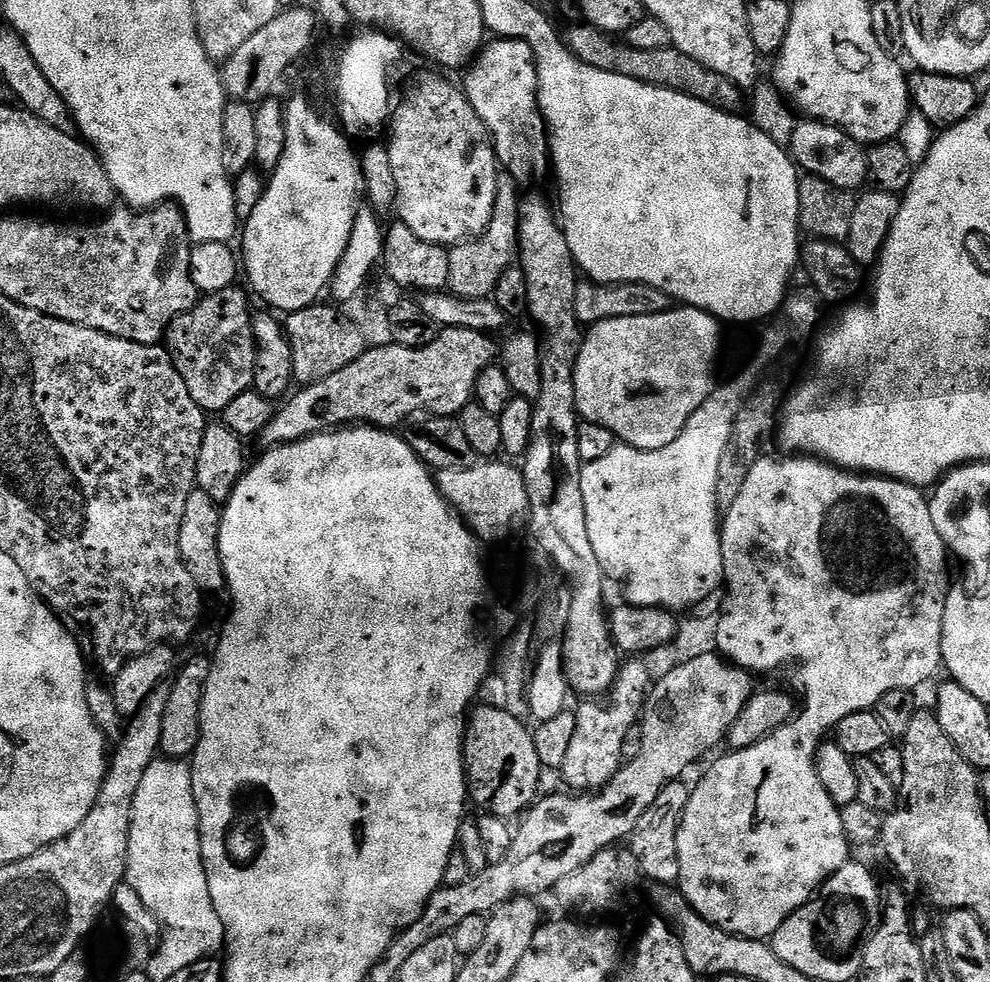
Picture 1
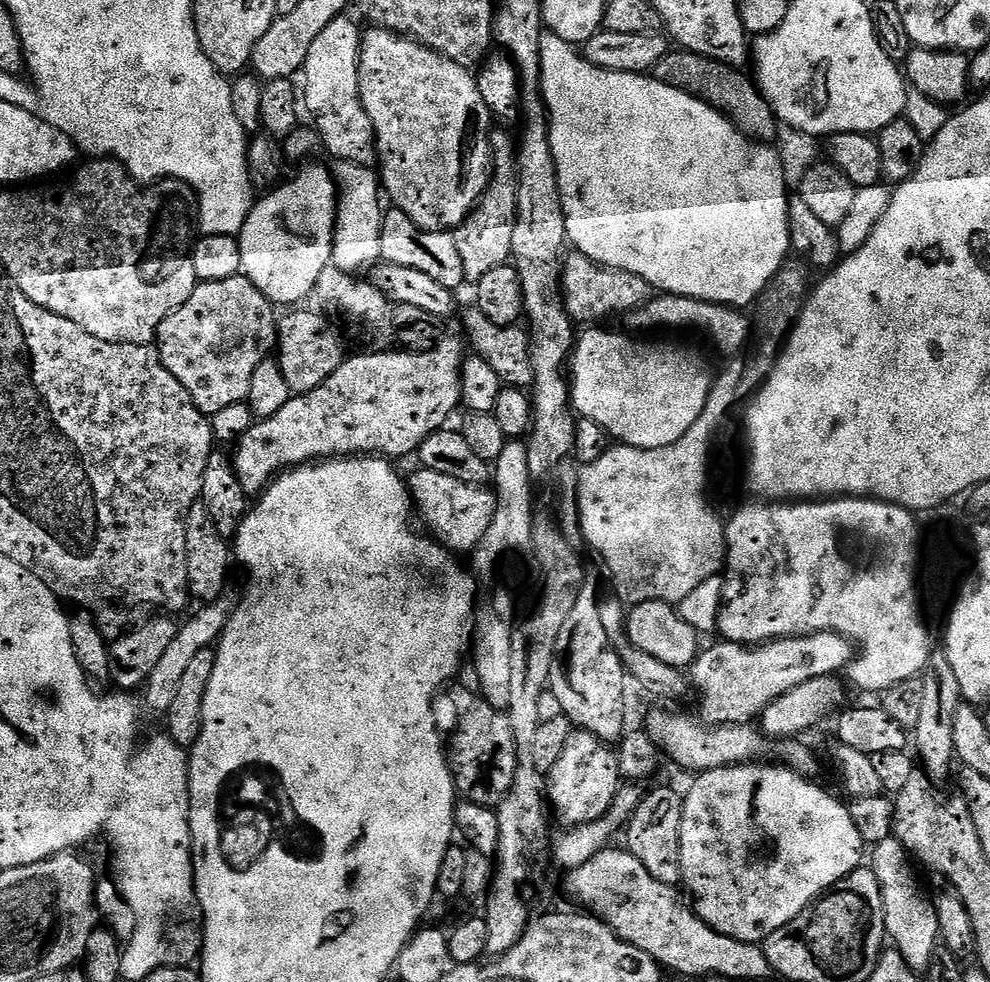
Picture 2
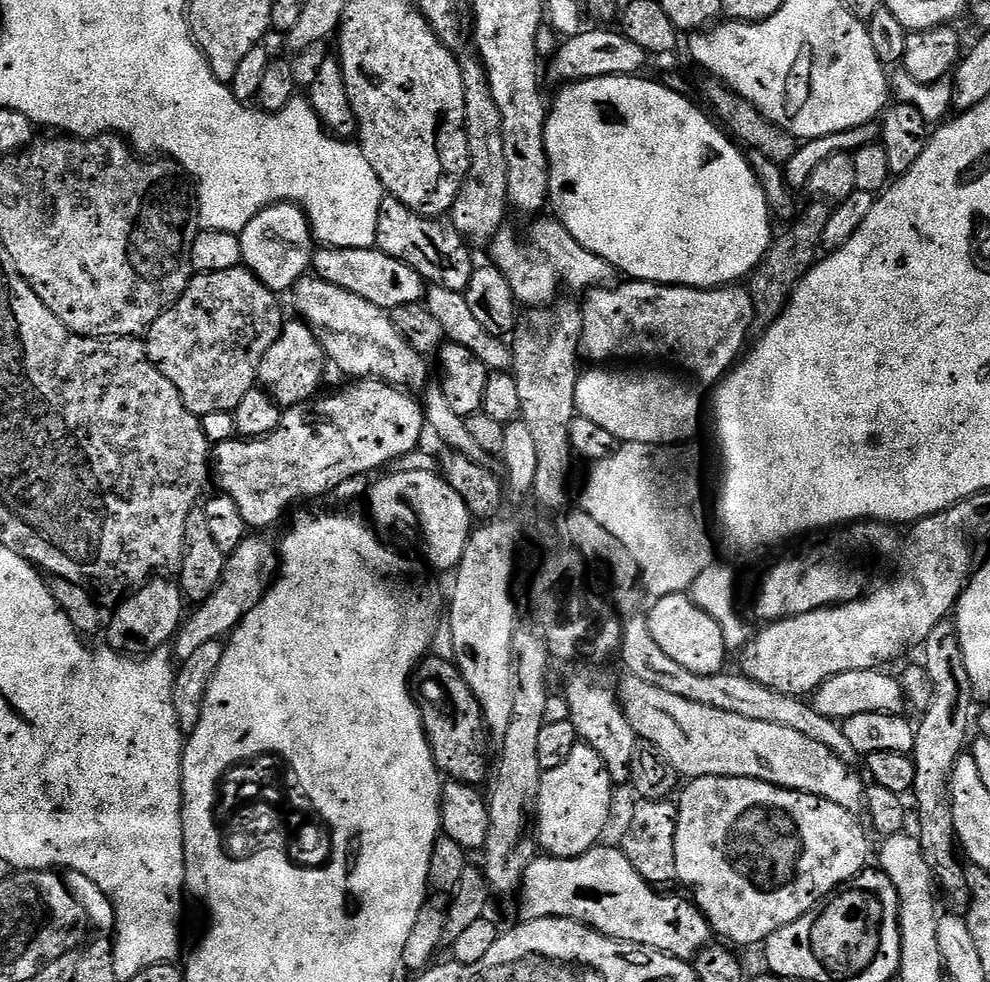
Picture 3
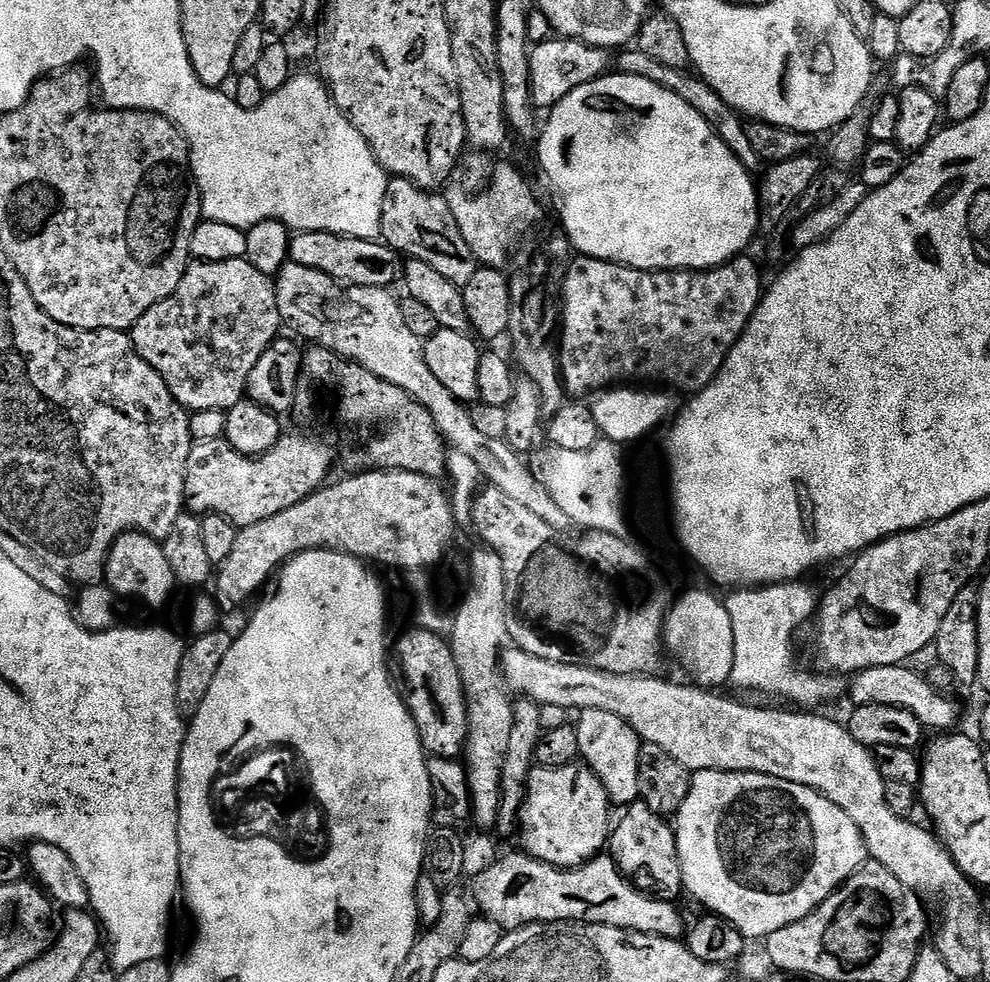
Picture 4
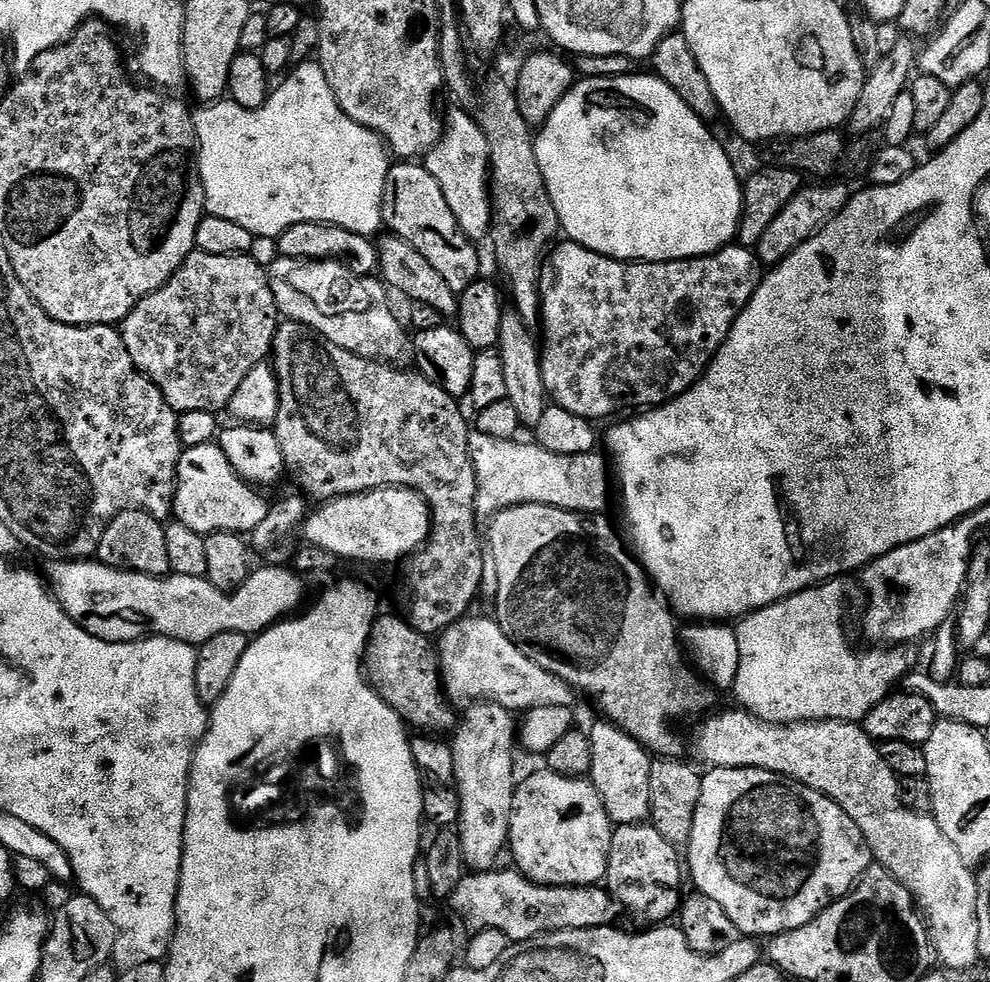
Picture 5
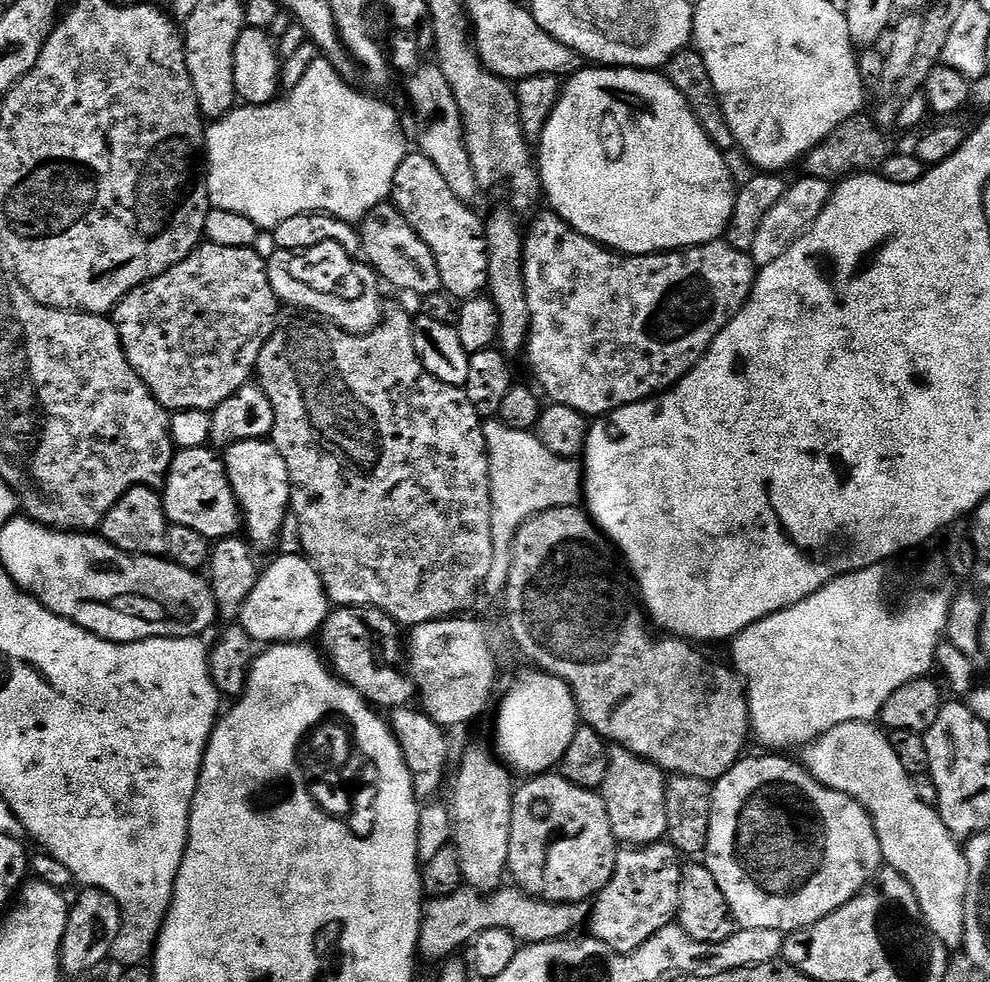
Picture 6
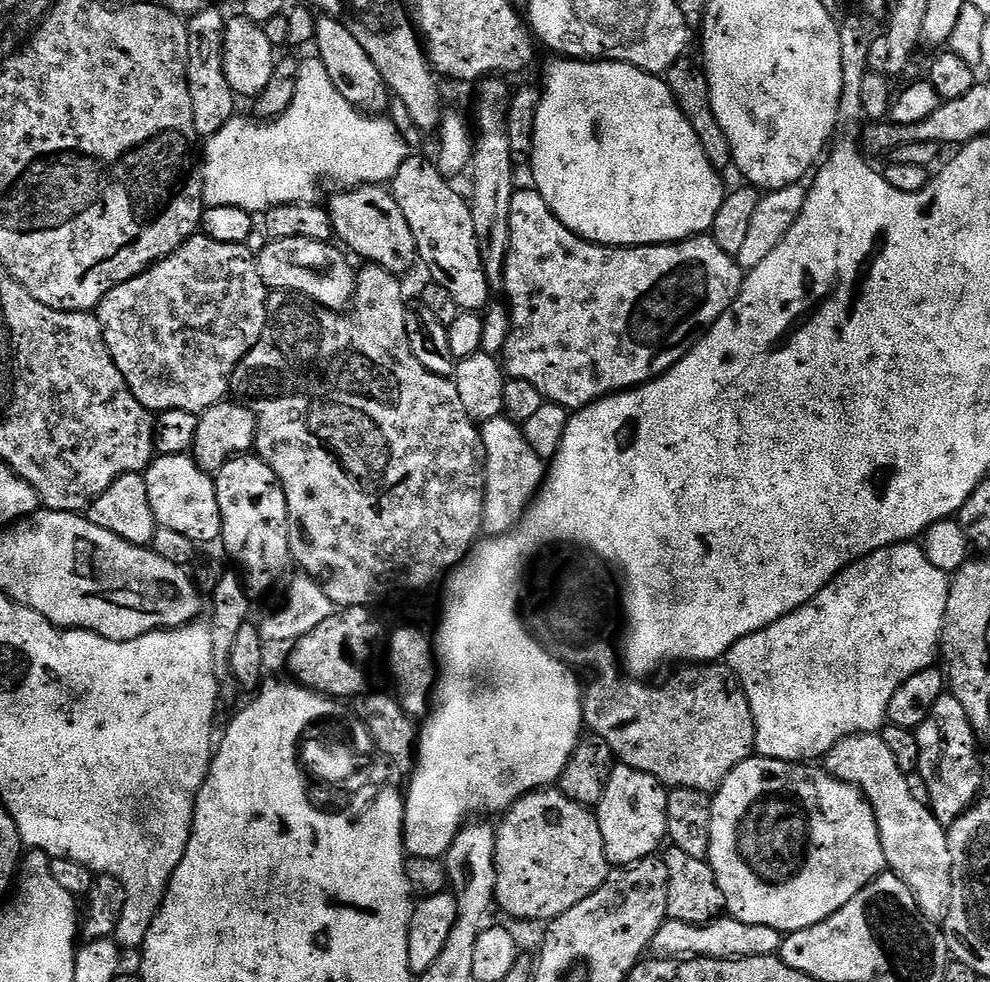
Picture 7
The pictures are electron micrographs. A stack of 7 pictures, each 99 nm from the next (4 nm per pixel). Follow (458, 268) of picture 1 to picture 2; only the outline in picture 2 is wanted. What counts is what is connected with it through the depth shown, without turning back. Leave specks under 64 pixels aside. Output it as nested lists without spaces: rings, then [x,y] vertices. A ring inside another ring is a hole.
[[[493,131],[490,136],[490,175],[488,189],[480,195],[472,213],[454,229],[458,242],[458,255],[462,258],[464,279],[481,280],[490,270],[509,263],[512,259],[514,222],[518,214],[518,186],[516,185],[516,150],[514,140],[502,132]]]

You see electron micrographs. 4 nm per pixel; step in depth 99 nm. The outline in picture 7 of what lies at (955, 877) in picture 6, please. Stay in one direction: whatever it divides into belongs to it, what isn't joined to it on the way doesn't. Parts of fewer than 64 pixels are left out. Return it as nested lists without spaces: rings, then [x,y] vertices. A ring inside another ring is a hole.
[[[860,732],[837,742],[826,757],[827,771],[855,785],[872,803],[882,838],[885,865],[912,887],[920,908],[933,918],[947,913],[952,902],[952,859],[948,833],[928,804],[910,794],[907,775],[894,762],[883,735]]]

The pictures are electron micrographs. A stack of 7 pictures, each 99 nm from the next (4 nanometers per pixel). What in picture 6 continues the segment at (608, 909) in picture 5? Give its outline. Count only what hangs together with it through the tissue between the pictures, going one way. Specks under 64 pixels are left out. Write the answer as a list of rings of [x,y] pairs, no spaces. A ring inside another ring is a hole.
[[[461,886],[449,896],[429,899],[420,914],[420,939],[418,952],[421,957],[435,962],[443,962],[460,947],[471,945],[478,934],[495,928],[506,928],[521,945],[541,944],[547,940],[562,940],[573,935],[572,932],[586,918],[583,903],[552,904],[539,900],[537,896],[527,896],[515,886],[501,886],[487,894]]]

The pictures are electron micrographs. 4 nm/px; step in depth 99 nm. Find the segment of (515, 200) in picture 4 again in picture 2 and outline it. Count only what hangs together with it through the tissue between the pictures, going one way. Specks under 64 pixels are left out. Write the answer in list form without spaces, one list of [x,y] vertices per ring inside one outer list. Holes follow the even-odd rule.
[[[572,250],[565,255],[564,270],[560,273],[560,287],[564,308],[568,317],[580,326],[596,326],[607,316],[631,314],[644,307],[654,295],[654,289],[646,278],[638,278],[638,274],[630,274],[626,270],[606,268],[595,264],[586,254]]]

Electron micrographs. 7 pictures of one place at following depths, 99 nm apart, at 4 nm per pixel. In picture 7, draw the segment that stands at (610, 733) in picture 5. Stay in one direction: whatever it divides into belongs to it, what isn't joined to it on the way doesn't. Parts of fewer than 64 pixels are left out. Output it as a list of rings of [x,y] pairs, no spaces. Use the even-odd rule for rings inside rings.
[[[622,763],[613,767],[610,782],[606,782],[606,790],[600,803],[594,808],[596,821],[602,830],[604,853],[609,865],[637,864],[640,860],[657,855],[661,851],[660,843],[665,843],[668,834],[668,793],[669,789],[665,784],[642,770]]]

